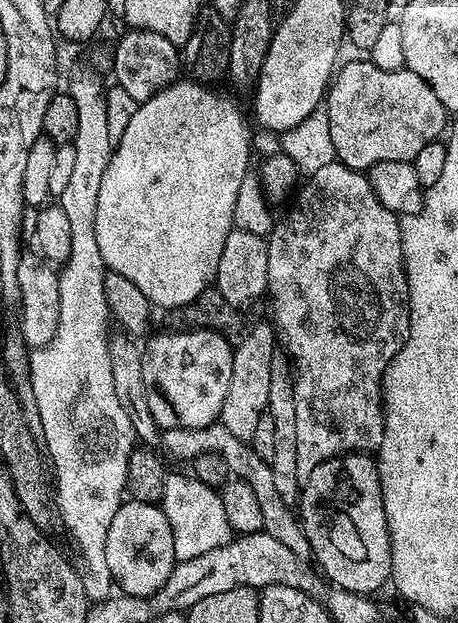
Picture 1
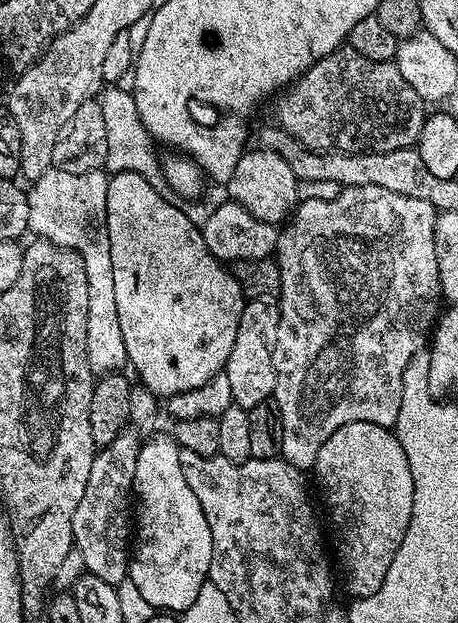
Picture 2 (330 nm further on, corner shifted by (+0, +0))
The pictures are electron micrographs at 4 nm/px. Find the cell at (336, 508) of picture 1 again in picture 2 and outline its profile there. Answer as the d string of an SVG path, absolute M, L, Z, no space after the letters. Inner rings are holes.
M350 422L334 430L334 434L322 442L314 475L332 511L336 536L344 547L340 552L340 568L344 571L344 584L348 587L349 597L374 594L374 590L382 586L386 570L390 570L390 562L394 562L394 554L398 554L398 546L402 546L402 538L406 538L414 510L414 474L410 474L410 462L406 458L406 450L402 450L402 442L398 442L393 429L383 428L374 422Z

